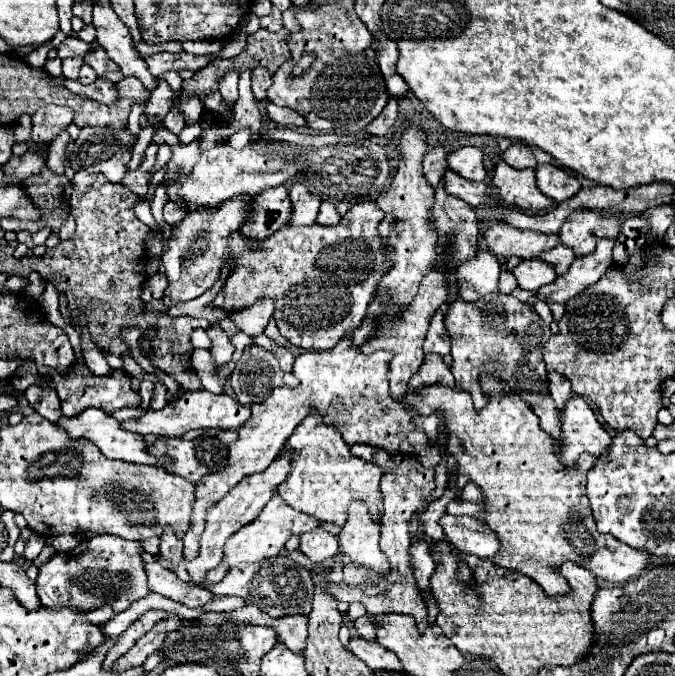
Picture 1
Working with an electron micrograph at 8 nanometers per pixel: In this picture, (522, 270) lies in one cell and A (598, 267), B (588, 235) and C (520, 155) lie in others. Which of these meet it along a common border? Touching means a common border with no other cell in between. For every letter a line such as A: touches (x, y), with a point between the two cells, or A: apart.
A: touches (546, 284)
B: apart
C: apart

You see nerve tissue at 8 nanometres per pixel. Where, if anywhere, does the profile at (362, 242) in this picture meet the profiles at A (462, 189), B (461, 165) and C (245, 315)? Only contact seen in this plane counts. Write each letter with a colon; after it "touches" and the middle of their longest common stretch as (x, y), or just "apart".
A: apart
B: apart
C: touches (257, 301)

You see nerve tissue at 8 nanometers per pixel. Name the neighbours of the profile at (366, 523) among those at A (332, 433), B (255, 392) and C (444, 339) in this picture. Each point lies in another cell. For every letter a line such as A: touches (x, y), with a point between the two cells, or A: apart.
A: touches (367, 508)
B: apart
C: apart

